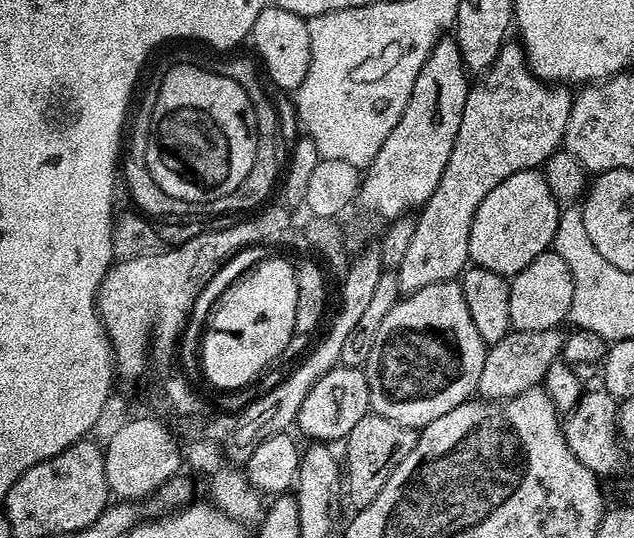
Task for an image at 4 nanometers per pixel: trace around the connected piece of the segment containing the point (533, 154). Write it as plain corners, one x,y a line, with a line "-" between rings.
508,39
496,52
491,67
477,80
480,82
477,85
475,82
469,88
466,107
462,111
462,123
458,123
458,139
454,139
454,151
450,151
450,159
438,179
438,187
419,210
410,247
406,247
406,255
398,262
401,294
413,293
430,283
459,278
469,264
470,223
482,199
486,199
486,195
490,195
490,191
494,191
502,179
510,179
510,175
515,173
543,166
561,148
566,123
570,119
573,94
567,93
564,90
567,88
556,83
543,85
539,79
530,68
523,44
516,42
515,45
512,39

